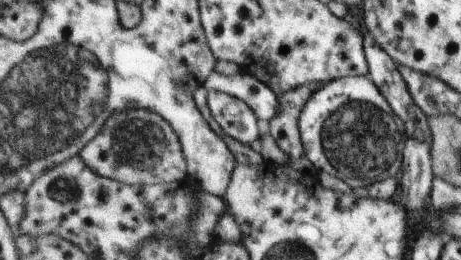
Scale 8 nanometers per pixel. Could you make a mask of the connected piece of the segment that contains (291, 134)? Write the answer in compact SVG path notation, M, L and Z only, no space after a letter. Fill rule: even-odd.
M311 83L278 95L280 113L270 120L270 131L277 144L292 158L300 161L306 154L300 133L300 116L313 93L323 84Z

